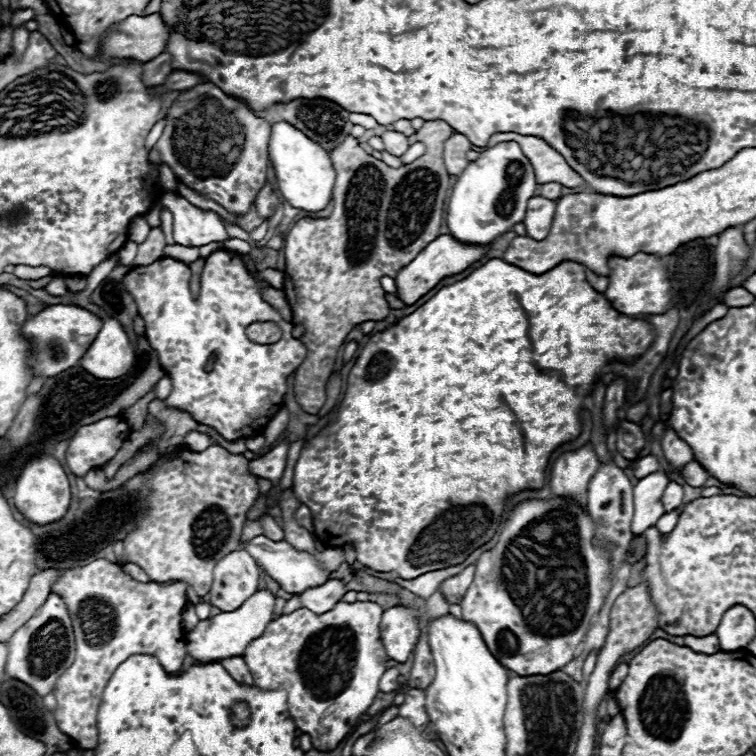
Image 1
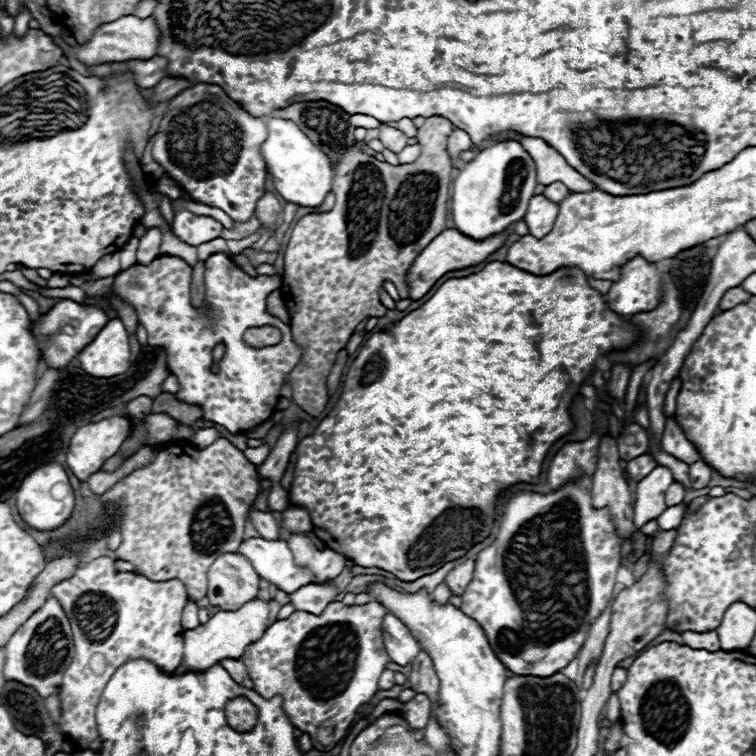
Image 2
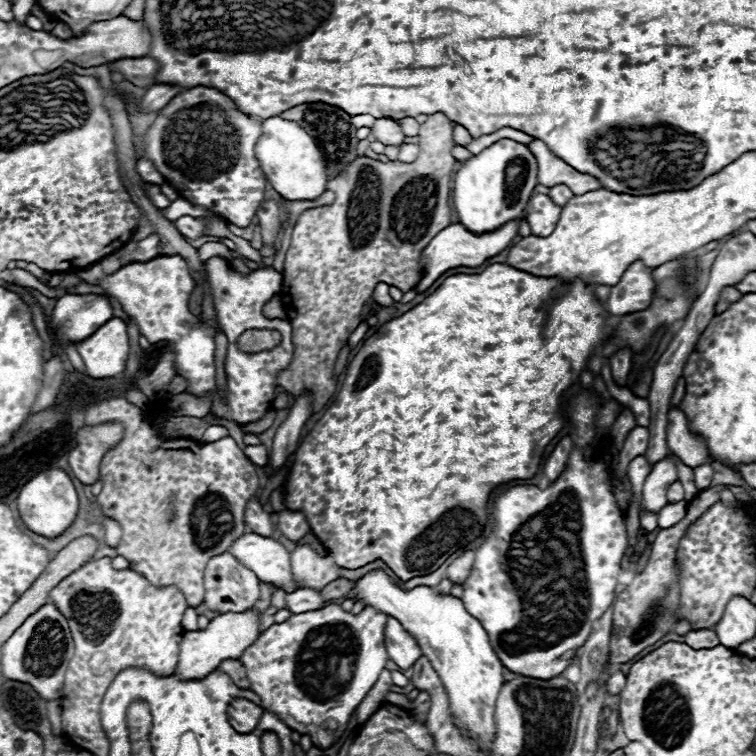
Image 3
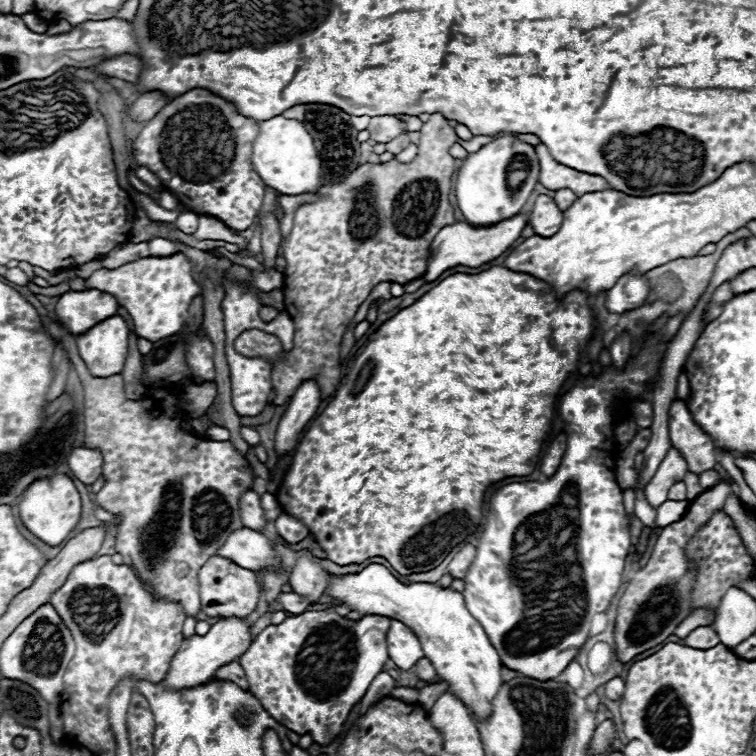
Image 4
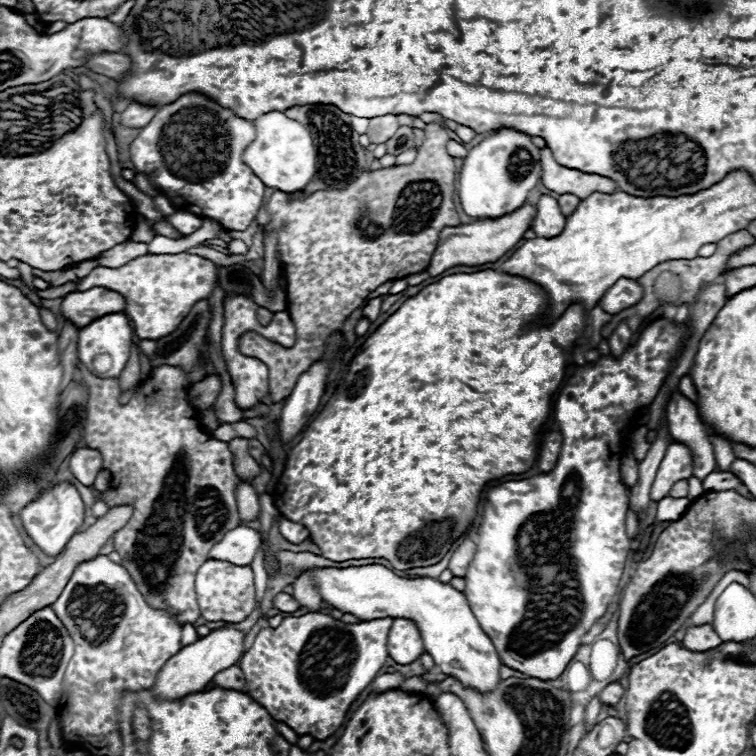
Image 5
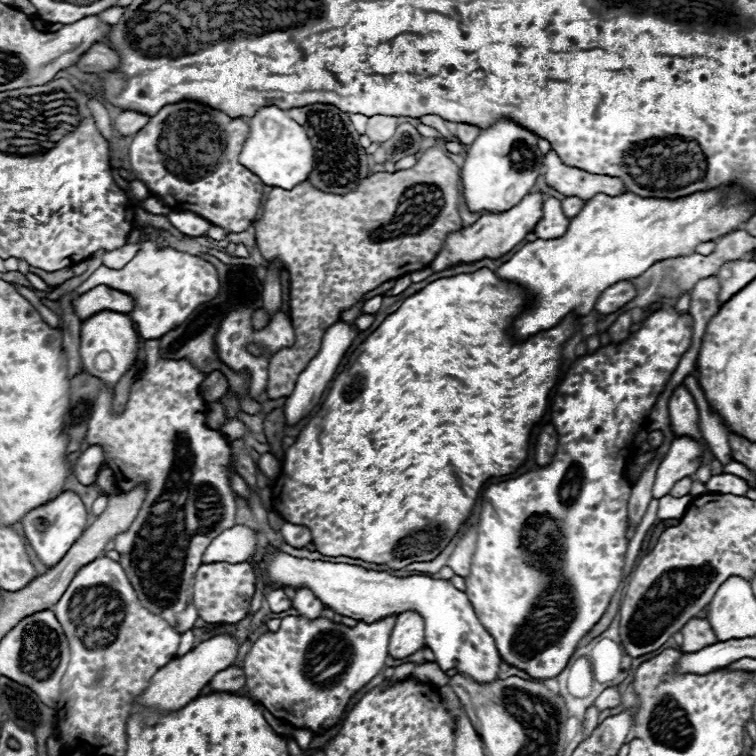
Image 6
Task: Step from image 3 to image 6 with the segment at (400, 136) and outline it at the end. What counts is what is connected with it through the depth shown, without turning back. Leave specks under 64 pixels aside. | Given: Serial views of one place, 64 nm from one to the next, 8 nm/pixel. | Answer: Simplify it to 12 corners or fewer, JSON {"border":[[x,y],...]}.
{"border":[[396,116],[368,118],[366,136],[386,142],[398,126]]}

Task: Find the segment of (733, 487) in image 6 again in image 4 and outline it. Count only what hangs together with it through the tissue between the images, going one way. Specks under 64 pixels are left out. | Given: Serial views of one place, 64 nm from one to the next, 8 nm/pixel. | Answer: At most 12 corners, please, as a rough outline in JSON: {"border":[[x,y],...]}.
{"border":[[706,470],[698,476],[700,486],[712,488],[720,484],[720,478],[714,470]]}

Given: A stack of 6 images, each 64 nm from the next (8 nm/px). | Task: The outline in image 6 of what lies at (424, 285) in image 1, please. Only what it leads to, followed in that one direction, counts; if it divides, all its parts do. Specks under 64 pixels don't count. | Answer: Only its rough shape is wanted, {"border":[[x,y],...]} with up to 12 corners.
{"border":[[542,196],[500,214],[482,214],[446,236],[430,262],[496,260],[534,230]]}

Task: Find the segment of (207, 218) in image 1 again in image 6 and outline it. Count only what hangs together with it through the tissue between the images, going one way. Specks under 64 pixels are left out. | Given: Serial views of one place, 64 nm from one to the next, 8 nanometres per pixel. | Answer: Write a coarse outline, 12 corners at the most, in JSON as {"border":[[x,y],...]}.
{"border":[[170,212],[168,220],[186,236],[208,232],[208,220],[192,212]]}

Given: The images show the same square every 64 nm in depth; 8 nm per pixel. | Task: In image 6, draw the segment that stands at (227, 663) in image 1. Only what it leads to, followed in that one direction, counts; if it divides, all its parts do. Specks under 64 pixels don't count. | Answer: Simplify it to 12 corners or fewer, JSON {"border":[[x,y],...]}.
{"border":[[230,666],[212,678],[216,692],[238,692],[244,688],[242,668]]}

